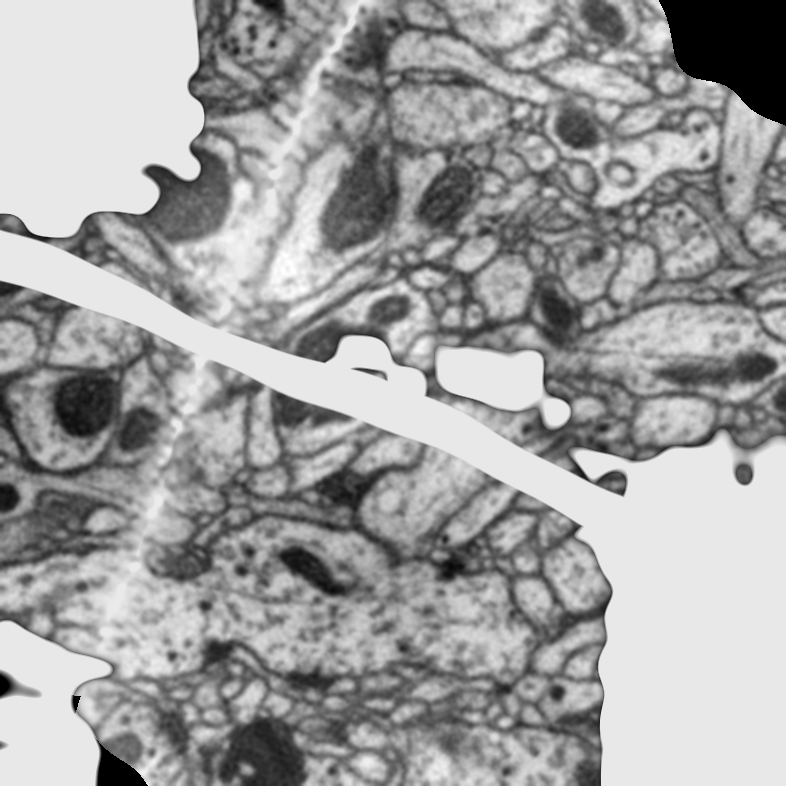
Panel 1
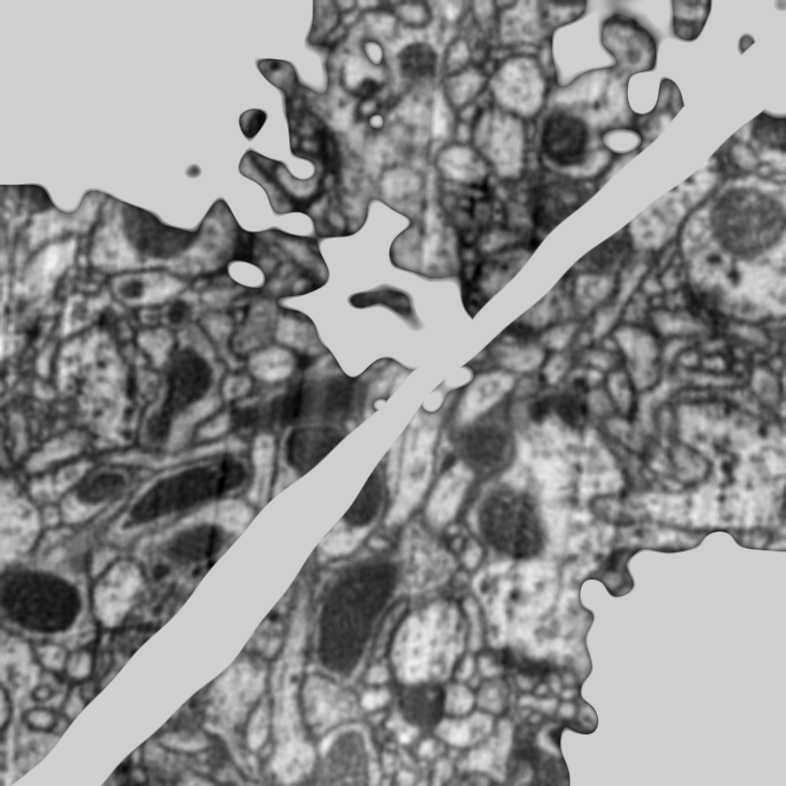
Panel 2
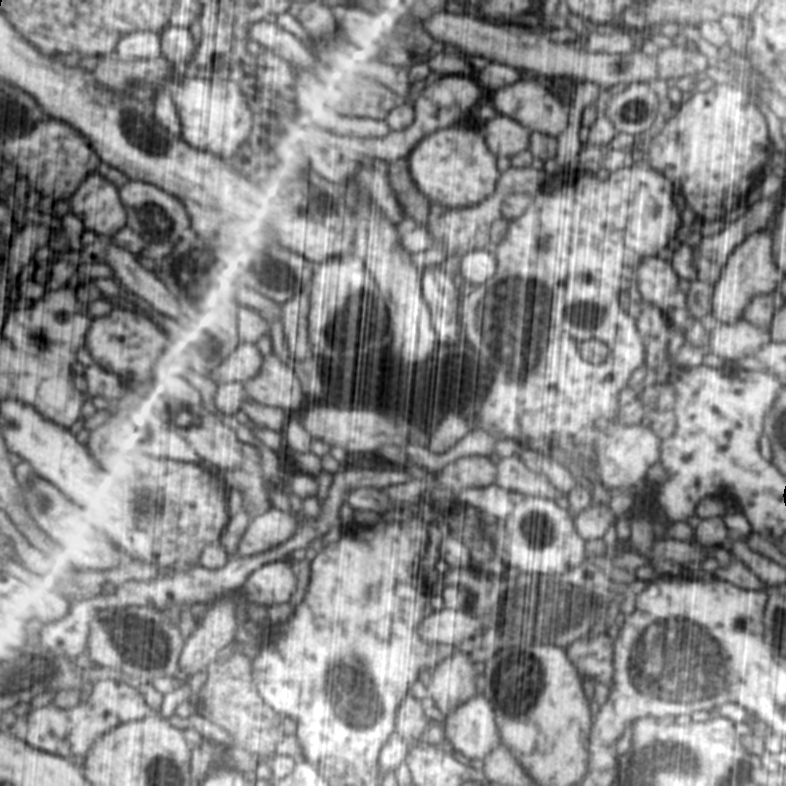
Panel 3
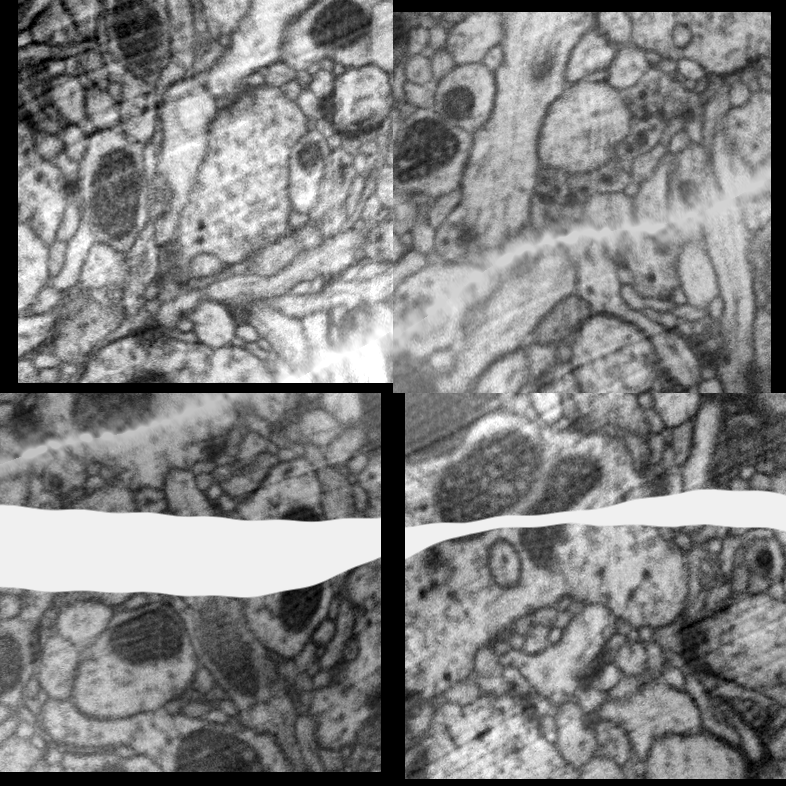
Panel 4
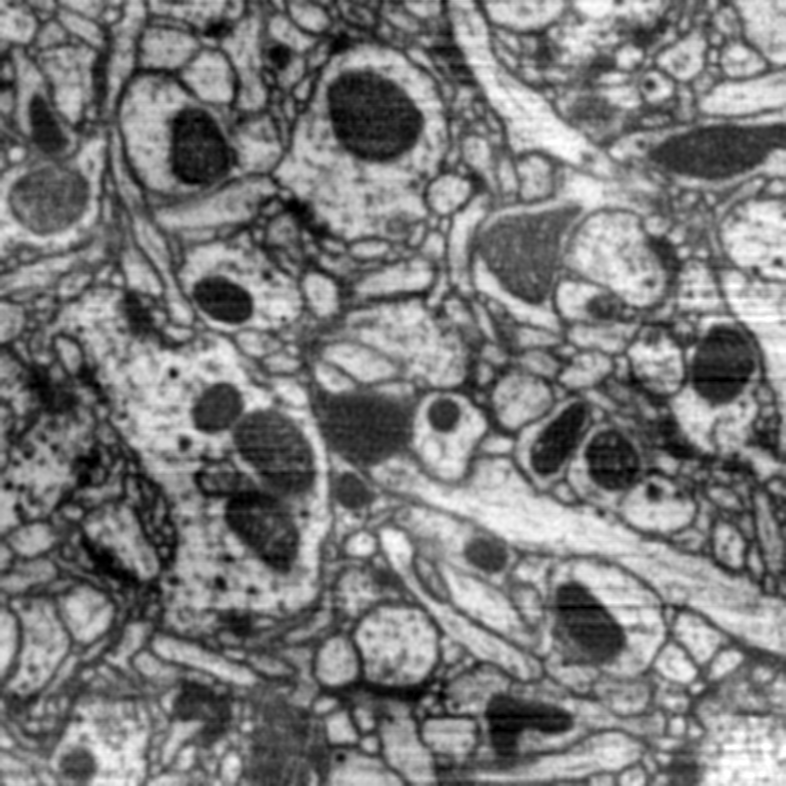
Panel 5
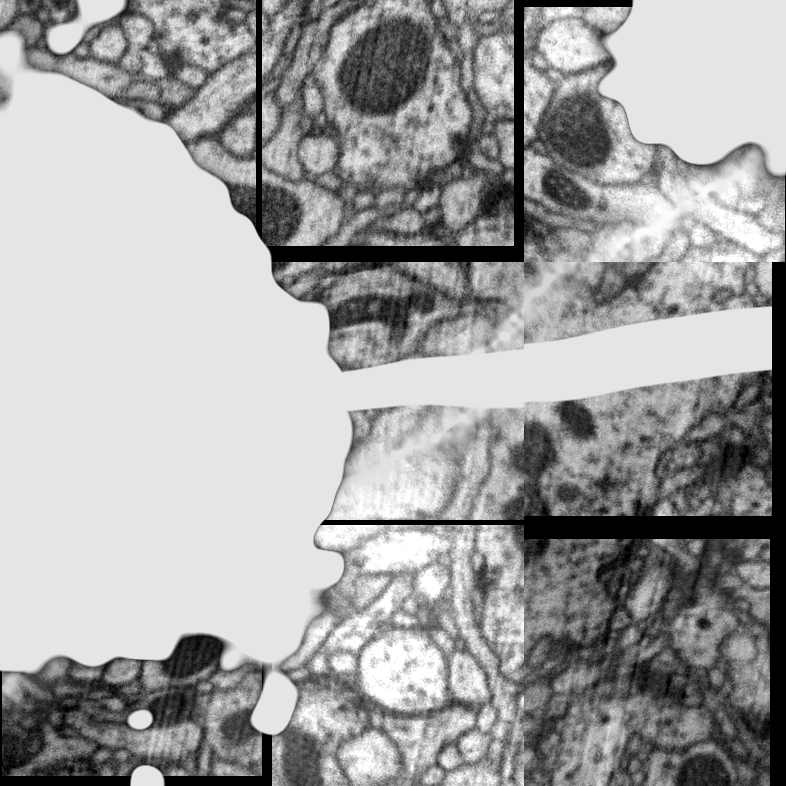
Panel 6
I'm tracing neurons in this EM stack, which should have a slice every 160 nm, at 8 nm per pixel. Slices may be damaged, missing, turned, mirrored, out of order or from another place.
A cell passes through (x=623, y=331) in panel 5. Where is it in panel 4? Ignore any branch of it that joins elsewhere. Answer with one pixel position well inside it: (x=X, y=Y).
(x=339, y=174)

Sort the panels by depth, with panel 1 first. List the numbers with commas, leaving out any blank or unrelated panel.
1, 6, 5, 4, 3, 2

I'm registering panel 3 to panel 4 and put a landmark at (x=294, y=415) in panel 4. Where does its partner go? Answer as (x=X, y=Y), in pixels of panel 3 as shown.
(x=412, y=490)

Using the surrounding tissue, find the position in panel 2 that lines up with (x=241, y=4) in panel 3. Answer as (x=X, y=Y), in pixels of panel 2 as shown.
(x=183, y=756)

